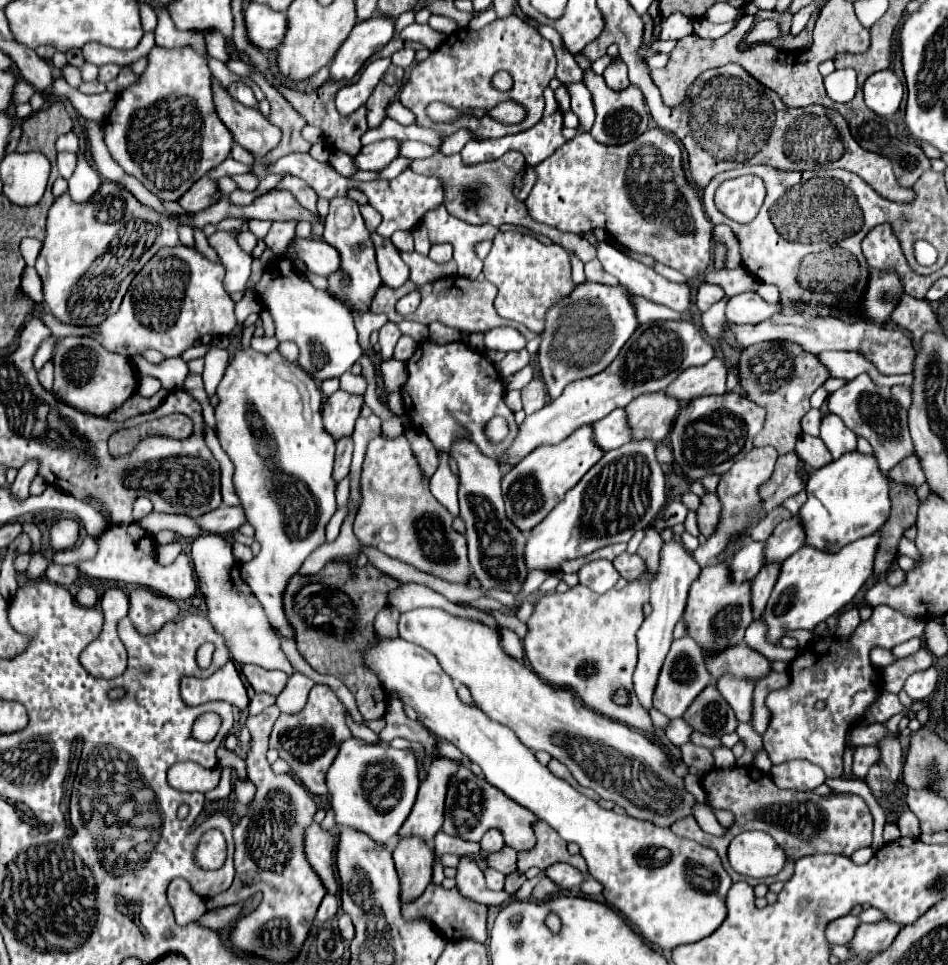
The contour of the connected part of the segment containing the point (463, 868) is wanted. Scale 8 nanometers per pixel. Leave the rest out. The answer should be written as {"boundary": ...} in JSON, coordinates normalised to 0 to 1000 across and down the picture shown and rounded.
{"boundary":[[[486,888],[480,911],[482,911],[482,921],[486,923],[486,927],[491,927],[503,936],[509,936],[514,940],[526,940],[526,938],[539,934],[539,930],[532,922],[518,923],[512,919],[509,903],[497,888]]]}

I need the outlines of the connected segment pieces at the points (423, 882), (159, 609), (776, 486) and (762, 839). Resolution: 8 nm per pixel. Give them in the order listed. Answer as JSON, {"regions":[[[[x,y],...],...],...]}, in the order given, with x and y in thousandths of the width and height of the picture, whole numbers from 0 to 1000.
{"regions":[[[[425,867],[415,882],[415,892],[423,911],[423,932],[440,932],[455,915],[459,882],[444,867]]],[[[140,610],[136,615],[136,641],[147,652],[147,656],[164,656],[174,646],[185,644],[189,637],[189,627],[159,610]]],[[[839,467],[824,472],[820,476],[820,484],[818,490],[813,494],[813,501],[809,498],[803,505],[803,515],[805,515],[805,525],[811,530],[818,523],[824,523],[826,517],[841,513],[849,507],[849,498],[843,492],[843,484],[847,482],[847,478],[843,476],[843,472]]],[[[786,861],[769,876],[771,898],[788,909],[813,909],[826,901],[830,886],[815,872],[813,865],[801,861]]]]}

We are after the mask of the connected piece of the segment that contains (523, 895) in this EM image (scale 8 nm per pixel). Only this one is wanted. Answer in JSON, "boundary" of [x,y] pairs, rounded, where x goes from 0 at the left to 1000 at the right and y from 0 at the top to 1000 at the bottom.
{"boundary":[[[572,903],[566,909],[560,912],[554,913],[554,915],[549,919],[549,921],[544,925],[544,930],[547,933],[553,933],[559,930],[563,918],[568,916],[568,914],[575,909],[575,904]]]}

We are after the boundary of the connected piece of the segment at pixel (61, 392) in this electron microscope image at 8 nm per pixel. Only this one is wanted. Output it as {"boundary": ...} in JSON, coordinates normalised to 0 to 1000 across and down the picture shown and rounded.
{"boundary":[[[66,349],[56,364],[58,378],[58,397],[56,407],[71,420],[100,430],[113,432],[123,426],[142,405],[145,405],[145,387],[134,370],[128,366],[117,366],[104,358],[98,349]]]}

